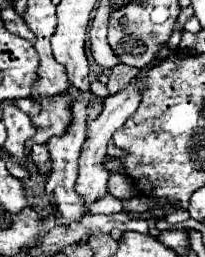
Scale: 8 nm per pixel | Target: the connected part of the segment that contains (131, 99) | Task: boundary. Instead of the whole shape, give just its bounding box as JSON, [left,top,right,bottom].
[75,69,147,213]

